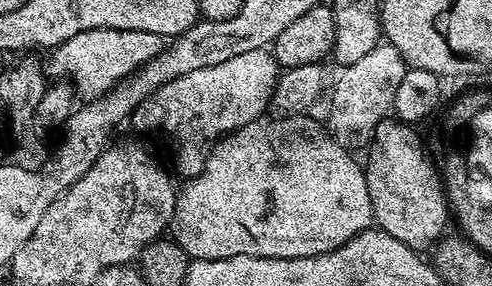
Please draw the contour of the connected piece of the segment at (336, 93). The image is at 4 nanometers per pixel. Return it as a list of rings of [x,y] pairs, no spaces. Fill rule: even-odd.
[[[381,43],[374,47],[374,51],[370,51],[362,59],[358,59],[358,63],[350,63],[339,70],[340,74],[337,75],[336,82],[333,85],[331,82],[330,85],[330,93],[332,89],[332,110],[328,113],[328,125],[326,121],[326,129],[343,149],[357,151],[356,149],[361,148],[360,150],[363,150],[372,144],[374,127],[378,127],[381,119],[392,113],[394,94],[396,94],[398,86],[402,83],[402,75],[405,68],[402,55],[398,55],[398,51],[394,46]]]

